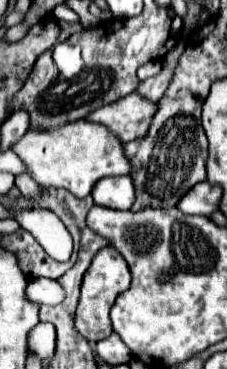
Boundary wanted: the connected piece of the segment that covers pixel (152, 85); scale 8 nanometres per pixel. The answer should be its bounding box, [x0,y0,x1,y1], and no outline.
[136,67,172,103]

